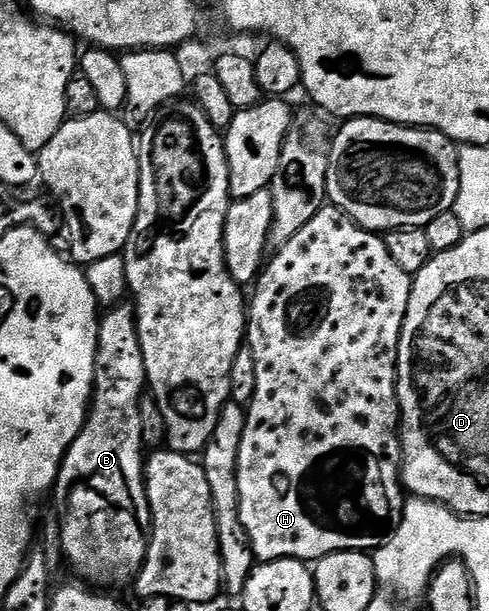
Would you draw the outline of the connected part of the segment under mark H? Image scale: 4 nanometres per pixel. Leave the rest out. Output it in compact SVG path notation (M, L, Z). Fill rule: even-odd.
M333 204L322 207L288 244L277 247L274 259L265 263L258 276L254 299L248 302L248 348L256 360L256 392L246 407L244 440L240 440L238 483L240 484L240 520L246 529L250 547L258 562L281 558L299 558L313 564L341 550L373 552L394 533L402 519L404 487L400 477L402 440L398 409L398 345L410 299L412 276L392 260L385 241L375 231L353 222Z

